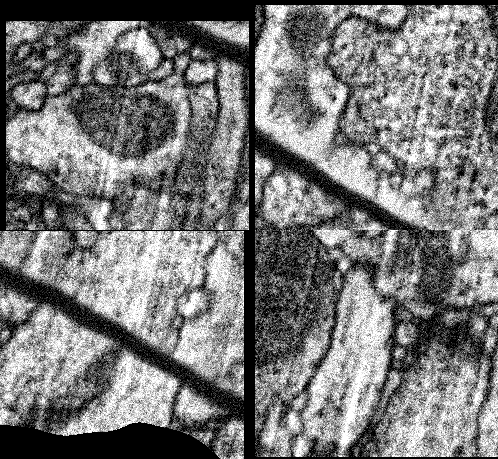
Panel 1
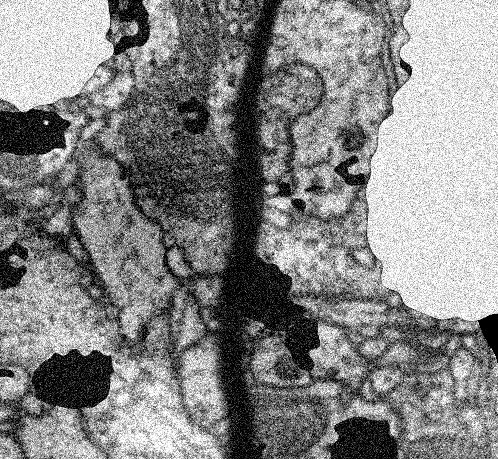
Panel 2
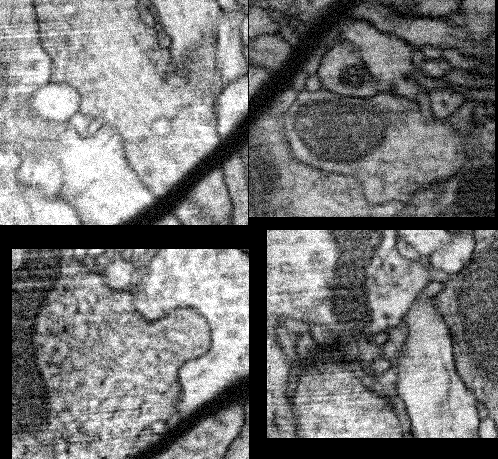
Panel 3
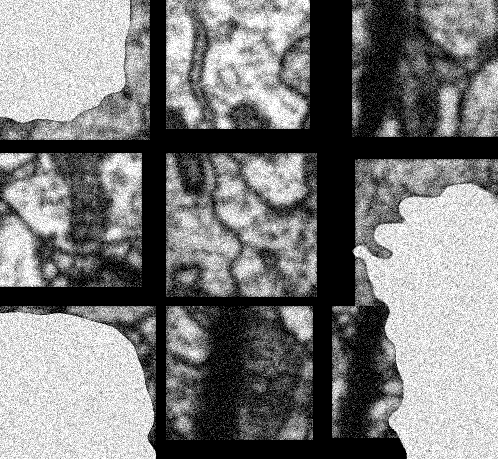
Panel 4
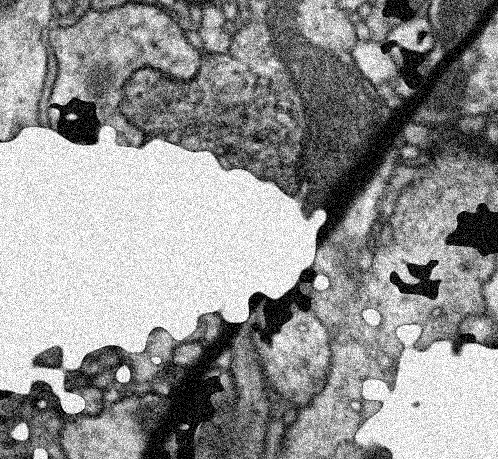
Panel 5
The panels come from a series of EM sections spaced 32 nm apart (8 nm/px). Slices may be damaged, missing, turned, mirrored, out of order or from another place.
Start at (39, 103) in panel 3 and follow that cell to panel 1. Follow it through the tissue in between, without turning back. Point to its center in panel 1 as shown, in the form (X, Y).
(188, 306)

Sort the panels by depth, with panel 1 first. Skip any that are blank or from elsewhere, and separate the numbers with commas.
1, 5, 4, 3, 2

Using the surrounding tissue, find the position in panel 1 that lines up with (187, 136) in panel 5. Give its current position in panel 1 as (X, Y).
(392, 89)

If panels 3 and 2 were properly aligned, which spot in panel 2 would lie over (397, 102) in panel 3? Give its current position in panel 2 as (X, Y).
(338, 386)

